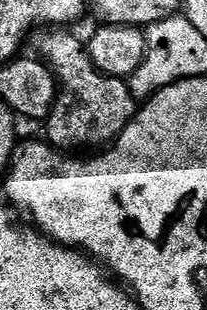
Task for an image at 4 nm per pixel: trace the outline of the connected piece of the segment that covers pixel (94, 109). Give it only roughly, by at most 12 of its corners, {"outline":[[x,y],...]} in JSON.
{"outline":[[47,30],[55,75],[46,143],[64,154],[118,140],[137,115],[126,79],[99,72],[71,30]]}

